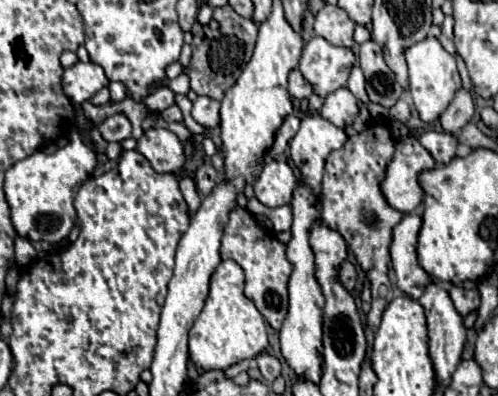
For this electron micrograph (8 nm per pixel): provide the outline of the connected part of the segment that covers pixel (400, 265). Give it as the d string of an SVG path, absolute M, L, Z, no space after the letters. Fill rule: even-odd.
M405 215L401 223L393 229L391 243L391 267L397 277L401 291L419 299L431 277L417 261L417 239L421 231L421 215Z

